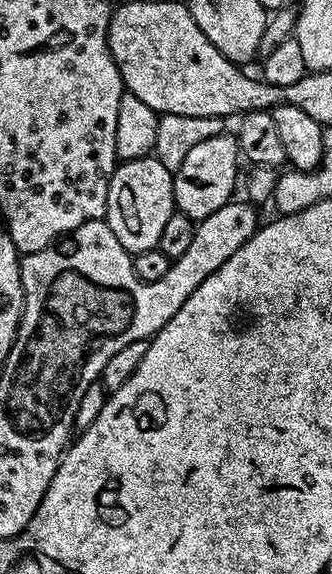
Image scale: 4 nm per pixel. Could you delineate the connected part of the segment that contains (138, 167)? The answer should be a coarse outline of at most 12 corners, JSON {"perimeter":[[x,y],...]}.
{"perimeter":[[151,154],[121,161],[105,222],[131,254],[158,247],[174,174]]}

